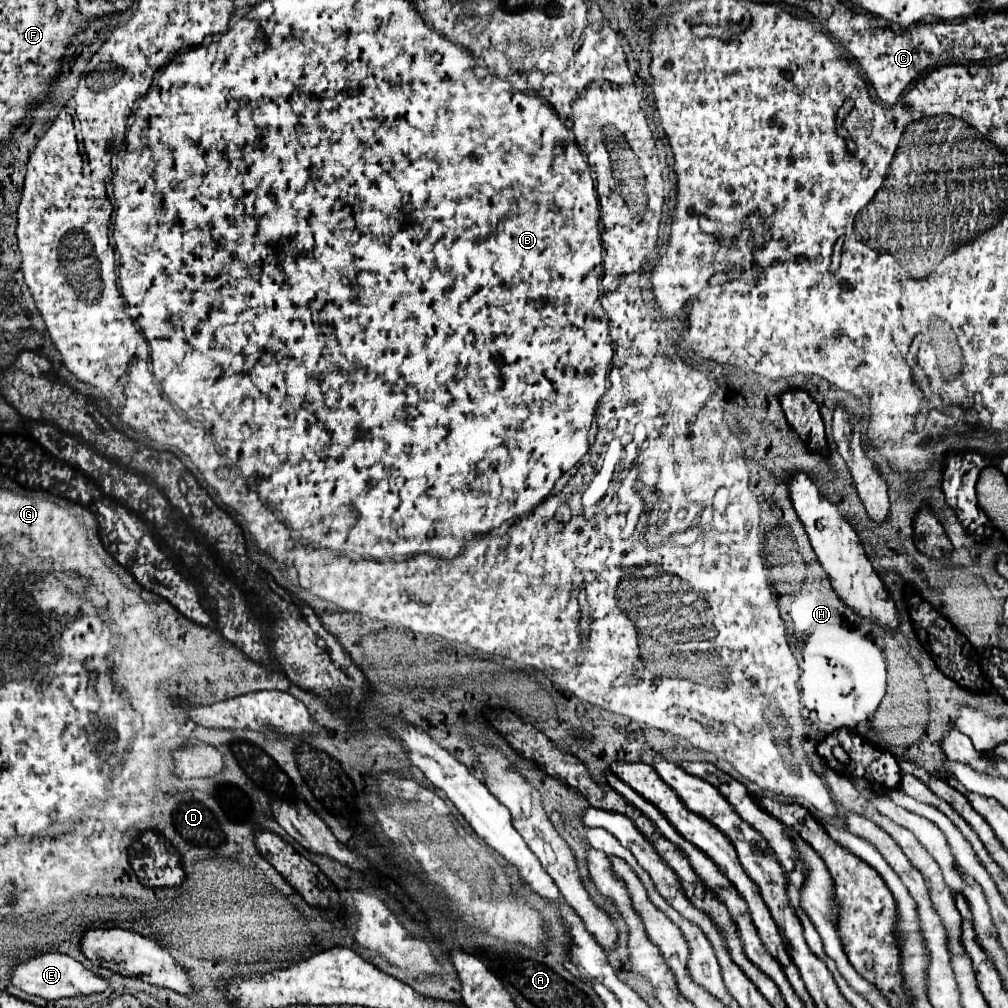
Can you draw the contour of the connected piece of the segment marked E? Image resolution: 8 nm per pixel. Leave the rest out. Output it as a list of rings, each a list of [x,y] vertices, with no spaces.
[[[43,953],[39,957],[21,961],[11,969],[9,979],[17,989],[21,989],[29,995],[43,997],[43,999],[91,995],[91,993],[101,993],[107,989],[107,981],[103,977],[95,975],[93,971],[89,971],[81,963],[77,963],[73,957],[63,955],[63,953]]]

